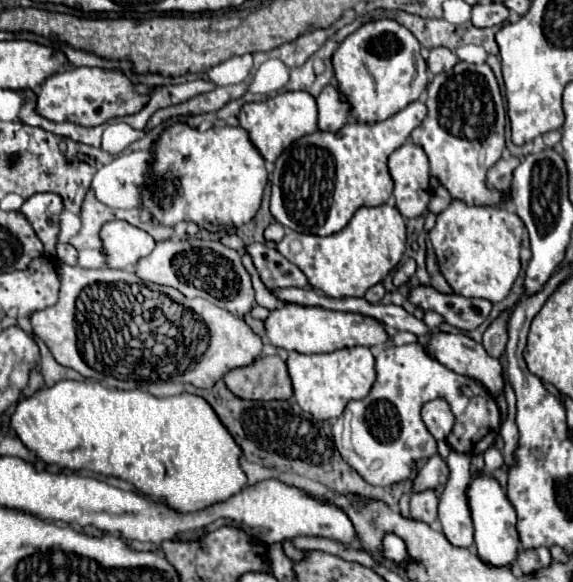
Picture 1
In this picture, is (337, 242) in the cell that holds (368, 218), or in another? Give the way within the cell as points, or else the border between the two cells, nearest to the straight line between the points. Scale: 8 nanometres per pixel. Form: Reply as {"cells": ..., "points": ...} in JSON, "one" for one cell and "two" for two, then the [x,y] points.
{"cells":"one","points":[[362,233],[351,253],[346,249]]}

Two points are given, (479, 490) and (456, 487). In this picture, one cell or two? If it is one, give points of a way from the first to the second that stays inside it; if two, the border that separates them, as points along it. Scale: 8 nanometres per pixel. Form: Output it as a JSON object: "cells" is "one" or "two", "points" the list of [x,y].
{"cells":"two","points":[[473,478],[471,480],[469,488],[467,488],[467,498],[469,501],[471,518],[473,519],[474,544]]}

